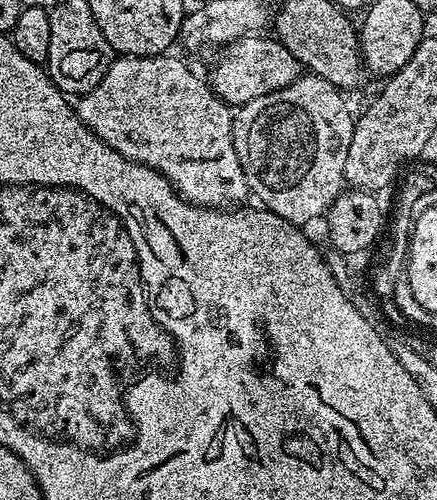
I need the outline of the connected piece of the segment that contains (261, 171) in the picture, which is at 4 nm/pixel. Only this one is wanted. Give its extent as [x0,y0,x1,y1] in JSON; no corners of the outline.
[232,72,356,228]

